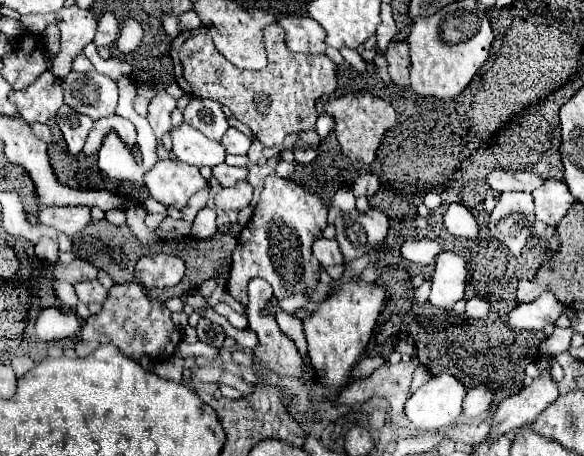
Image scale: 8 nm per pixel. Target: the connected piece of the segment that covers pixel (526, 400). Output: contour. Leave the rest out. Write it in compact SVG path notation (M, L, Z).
M540 356L536 364L542 370L542 378L534 380L530 386L526 386L526 390L518 392L516 396L504 398L498 404L488 432L488 440L506 436L512 430L532 424L538 414L558 398L556 382L548 374L548 356Z

